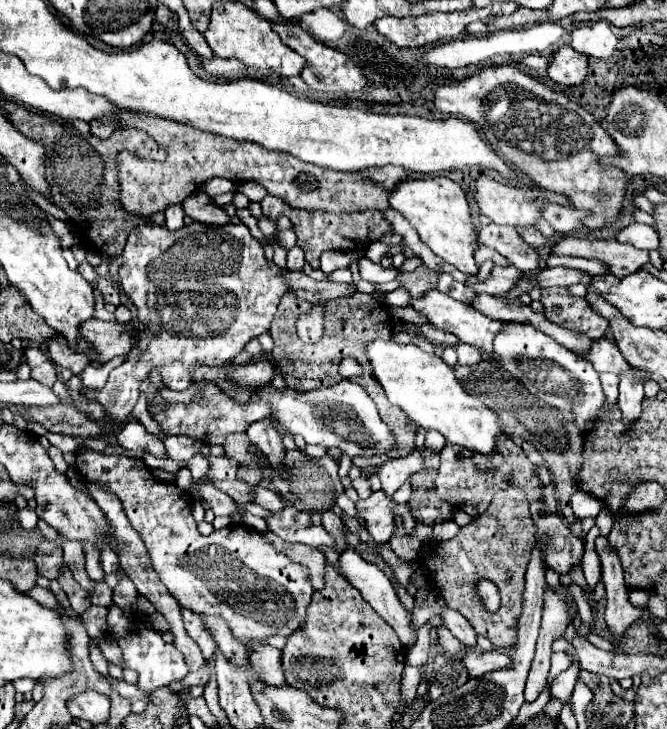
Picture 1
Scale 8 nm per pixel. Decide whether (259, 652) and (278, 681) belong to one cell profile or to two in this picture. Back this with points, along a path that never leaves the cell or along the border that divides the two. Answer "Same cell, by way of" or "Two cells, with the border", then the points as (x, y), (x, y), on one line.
Same cell, by way of (267, 666)

